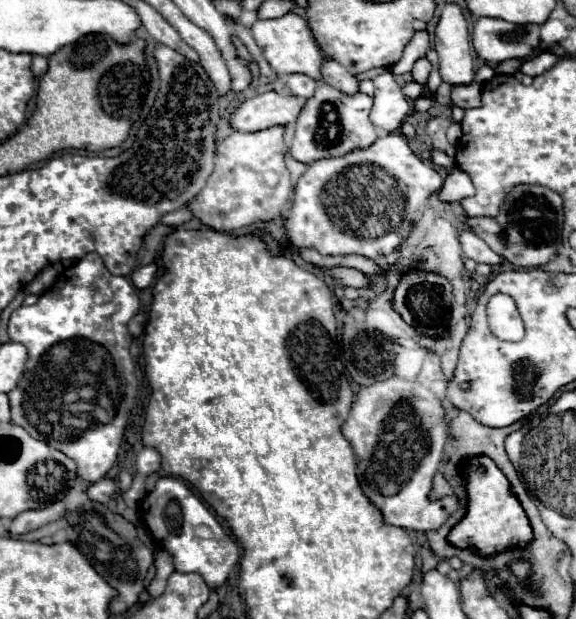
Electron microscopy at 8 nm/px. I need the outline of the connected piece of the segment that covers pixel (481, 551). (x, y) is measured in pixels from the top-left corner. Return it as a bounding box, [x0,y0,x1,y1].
[448,455,534,557]

